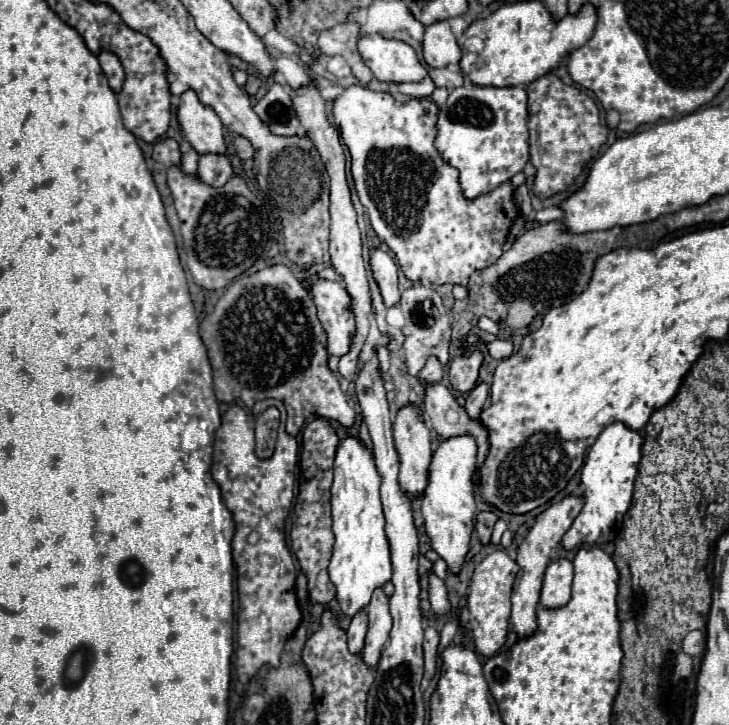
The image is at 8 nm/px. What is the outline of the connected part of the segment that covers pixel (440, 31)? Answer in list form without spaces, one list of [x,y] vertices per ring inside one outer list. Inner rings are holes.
[[[447,20],[435,22],[425,28],[423,52],[425,62],[433,68],[445,68],[447,64],[457,64],[461,60],[461,48]]]

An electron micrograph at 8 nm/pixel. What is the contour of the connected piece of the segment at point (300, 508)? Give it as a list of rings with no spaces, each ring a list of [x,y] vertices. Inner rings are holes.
[[[315,418],[303,430],[303,448],[301,448],[301,476],[299,476],[299,496],[291,514],[291,548],[299,560],[301,570],[309,578],[309,596],[313,602],[329,604],[335,598],[335,586],[329,580],[327,566],[333,550],[333,532],[331,532],[331,480],[333,480],[333,460],[339,438],[325,418]]]

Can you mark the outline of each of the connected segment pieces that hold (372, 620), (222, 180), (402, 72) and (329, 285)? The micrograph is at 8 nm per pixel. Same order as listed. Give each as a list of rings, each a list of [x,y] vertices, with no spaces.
[[[381,588],[373,590],[371,602],[367,606],[367,614],[369,614],[369,630],[367,630],[367,638],[365,638],[365,648],[363,648],[363,660],[367,662],[367,666],[375,666],[383,646],[389,640],[389,632],[391,632],[391,614],[389,614],[389,598],[385,596],[385,592]]]
[[[205,154],[199,158],[199,172],[197,176],[213,186],[213,188],[221,188],[225,186],[231,176],[233,176],[233,170],[231,170],[231,162],[227,156],[217,156],[217,154]]]
[[[361,34],[357,50],[381,82],[419,82],[427,76],[415,50],[401,40],[387,40],[379,34]]]
[[[317,278],[311,284],[311,296],[327,332],[329,354],[347,354],[347,348],[351,348],[351,328],[355,328],[355,320],[351,320],[351,312],[347,312],[347,292],[343,292],[343,284]]]

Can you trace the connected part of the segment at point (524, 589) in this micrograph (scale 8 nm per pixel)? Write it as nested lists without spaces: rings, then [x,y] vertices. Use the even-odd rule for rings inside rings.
[[[565,496],[561,502],[551,504],[545,512],[541,512],[535,518],[535,524],[531,526],[529,534],[525,536],[525,540],[519,544],[517,550],[517,564],[519,564],[519,572],[515,578],[515,586],[513,586],[513,612],[511,612],[511,622],[513,622],[513,630],[517,632],[517,636],[531,636],[531,632],[535,632],[537,628],[537,604],[539,604],[539,594],[541,594],[541,582],[543,582],[543,574],[545,568],[551,560],[551,552],[553,548],[561,542],[563,534],[569,530],[569,526],[573,524],[573,520],[577,518],[577,514],[583,508],[583,496]]]

